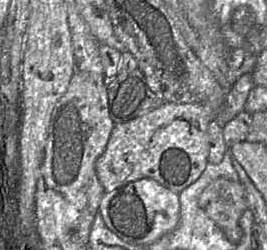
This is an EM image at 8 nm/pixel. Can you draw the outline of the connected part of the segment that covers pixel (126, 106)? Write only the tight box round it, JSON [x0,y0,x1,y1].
[105,69,165,124]

